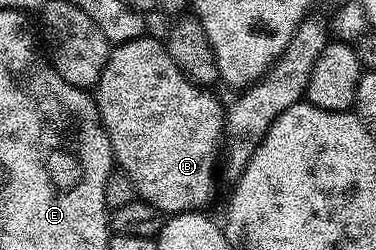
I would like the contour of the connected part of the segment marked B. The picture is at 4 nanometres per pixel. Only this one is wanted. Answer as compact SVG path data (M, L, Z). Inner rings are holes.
M151 35L130 39L126 43L115 46L108 54L108 62L102 71L99 83L94 86L94 100L100 112L100 121L110 139L112 155L119 172L126 174L130 179L130 183L134 183L136 196L139 200L154 203L154 207L158 207L166 215L203 210L208 207L204 205L210 204L212 196L216 193L216 173L218 177L218 162L222 157L222 146L224 144L224 114L226 109L223 104L220 106L219 99L212 92L211 88L195 85L178 67L178 63L174 63L174 59L170 59L167 44L161 38L159 41L158 38L151 37Z

